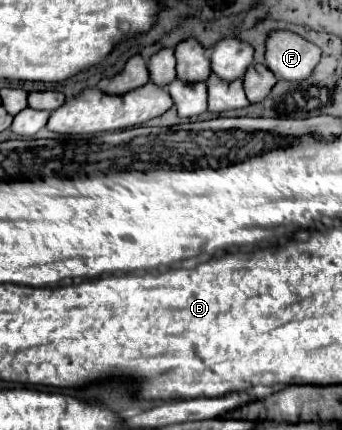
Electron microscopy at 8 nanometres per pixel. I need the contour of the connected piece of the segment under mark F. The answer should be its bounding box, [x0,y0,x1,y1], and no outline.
[265,30,321,82]

